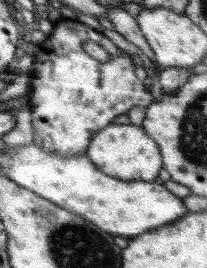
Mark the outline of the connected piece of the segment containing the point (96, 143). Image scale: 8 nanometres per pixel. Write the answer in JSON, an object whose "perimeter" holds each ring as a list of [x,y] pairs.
{"perimeter":[[[109,124],[91,140],[91,153],[85,153],[103,173],[123,181],[149,181],[163,169],[158,142],[142,126],[135,124]]]}

